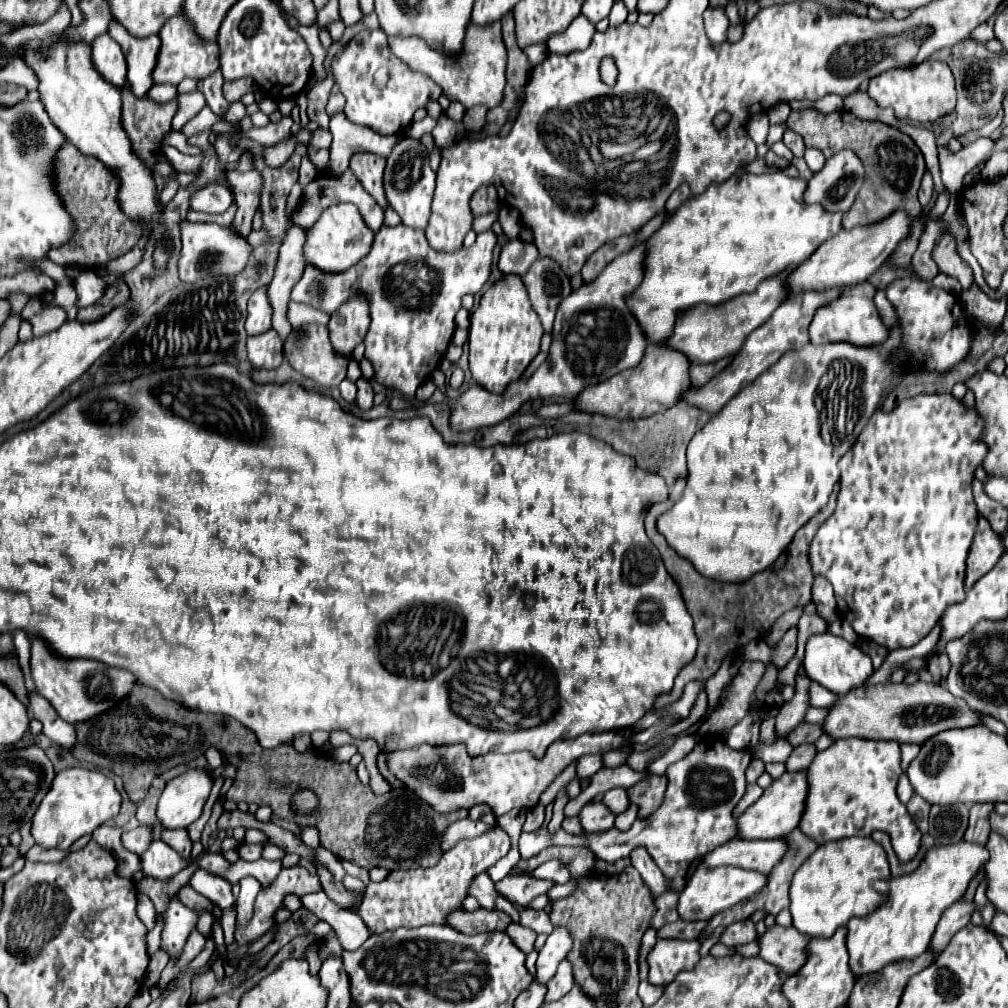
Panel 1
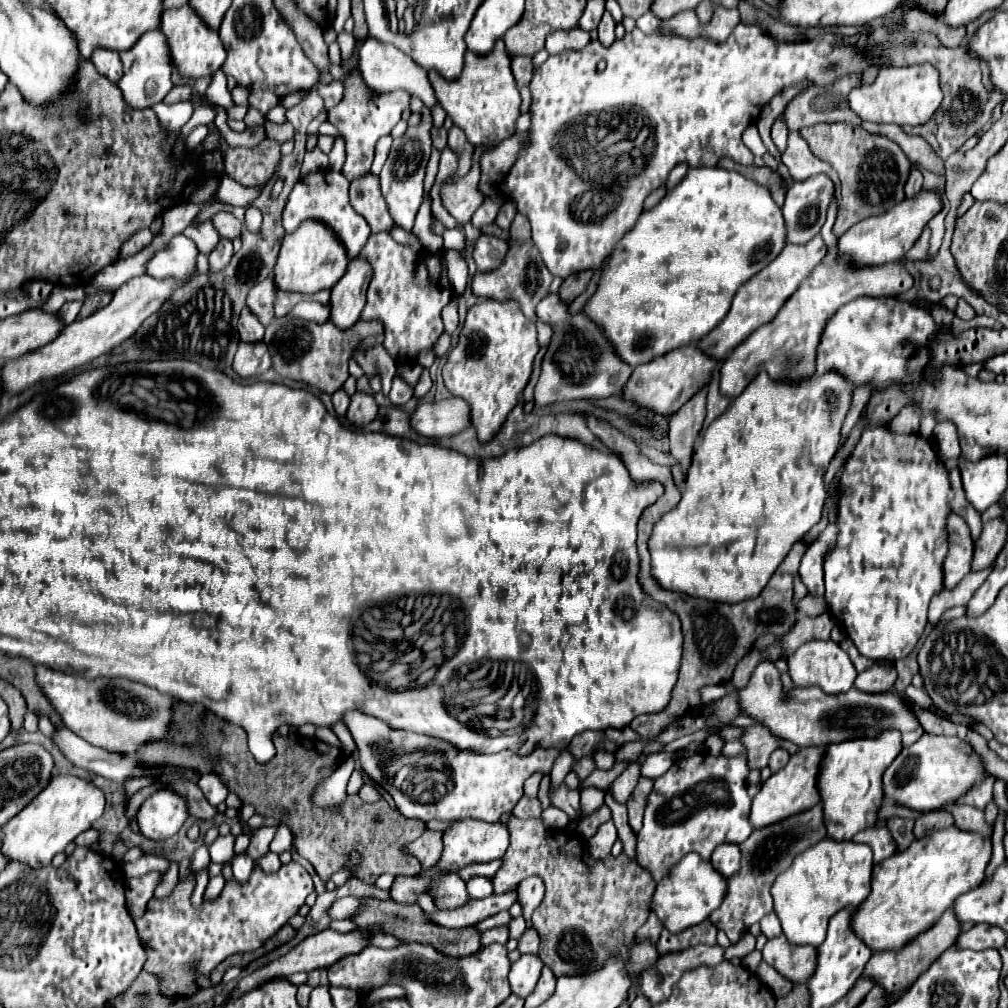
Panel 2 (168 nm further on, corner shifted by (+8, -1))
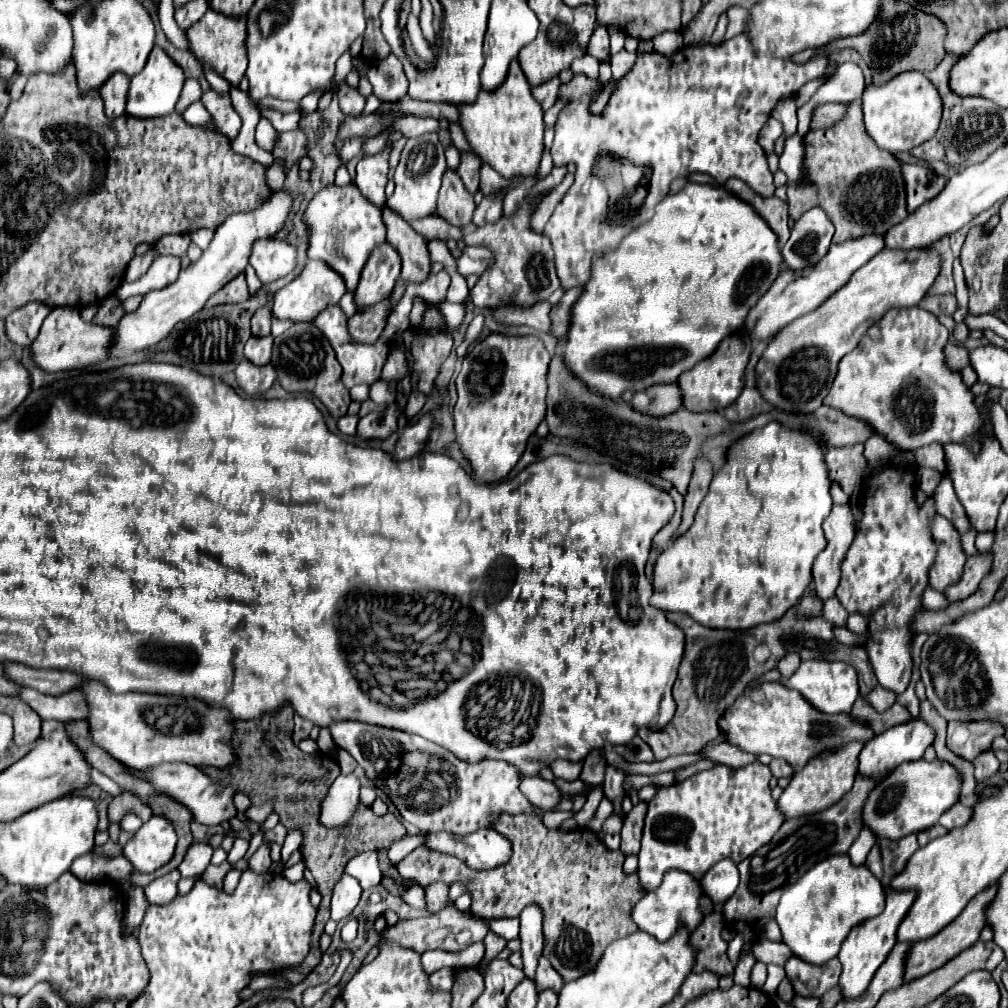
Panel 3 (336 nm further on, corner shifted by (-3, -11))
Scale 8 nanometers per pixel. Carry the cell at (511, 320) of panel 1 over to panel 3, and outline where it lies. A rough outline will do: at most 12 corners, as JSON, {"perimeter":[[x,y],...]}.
{"perimeter":[[490,334],[456,378],[474,476],[504,478],[546,412],[538,336]]}

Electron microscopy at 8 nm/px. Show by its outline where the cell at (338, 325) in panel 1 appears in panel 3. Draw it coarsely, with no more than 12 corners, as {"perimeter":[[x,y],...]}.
{"perimeter":[[380,244],[362,268],[358,312],[388,298],[400,276],[400,256]]}

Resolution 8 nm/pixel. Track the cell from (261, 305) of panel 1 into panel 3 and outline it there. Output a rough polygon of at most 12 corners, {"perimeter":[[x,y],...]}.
{"perimeter":[[250,336],[244,356],[254,364],[268,364],[272,336]]}

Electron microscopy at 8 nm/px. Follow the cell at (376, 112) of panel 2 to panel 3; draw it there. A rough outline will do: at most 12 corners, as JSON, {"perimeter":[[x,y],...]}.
{"perimeter":[[392,144],[364,156],[354,184],[376,206],[386,202]]}

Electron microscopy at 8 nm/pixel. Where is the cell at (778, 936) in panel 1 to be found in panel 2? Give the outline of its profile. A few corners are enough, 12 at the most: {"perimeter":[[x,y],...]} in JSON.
{"perimeter":[[767,940],[763,960],[791,982],[807,982],[817,948]]}

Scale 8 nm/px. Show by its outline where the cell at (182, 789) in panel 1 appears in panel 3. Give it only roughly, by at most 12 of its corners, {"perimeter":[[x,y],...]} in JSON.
{"perimeter":[[152,816],[124,846],[136,872],[164,866],[178,836],[166,816]]}

